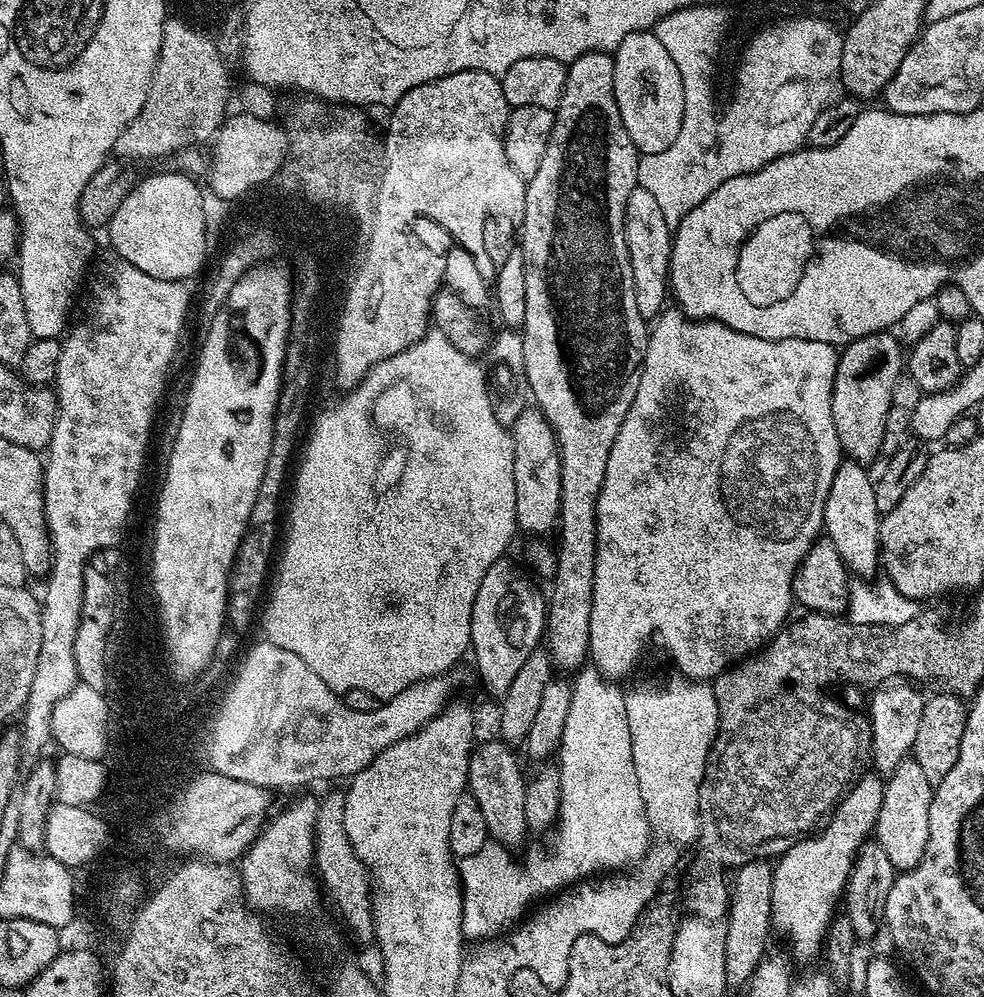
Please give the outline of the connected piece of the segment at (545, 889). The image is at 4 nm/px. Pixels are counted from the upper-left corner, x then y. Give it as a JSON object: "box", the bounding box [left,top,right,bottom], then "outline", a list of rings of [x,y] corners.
{"box":[459,666,650,942],"outline":[[[595,666],[579,669],[571,686],[570,714],[558,749],[560,819],[555,829],[556,849],[552,856],[547,856],[542,849],[536,848],[524,865],[515,864],[513,853],[495,842],[484,844],[478,854],[459,857],[460,887],[464,889],[464,934],[469,941],[483,942],[499,937],[525,915],[524,908],[531,909],[541,898],[587,881],[595,877],[592,876],[595,872],[612,874],[617,871],[615,868],[639,865],[648,854],[650,829],[642,793],[638,791],[638,774],[634,774],[634,750],[630,746],[630,722],[626,722],[625,693],[620,692],[619,683],[604,677]]]}

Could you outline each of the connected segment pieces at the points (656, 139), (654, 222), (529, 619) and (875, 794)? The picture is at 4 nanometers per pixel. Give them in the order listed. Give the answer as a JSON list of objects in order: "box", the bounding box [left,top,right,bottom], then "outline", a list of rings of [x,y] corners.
[{"box":[612,31,684,156],"outline":[[[655,31],[635,32],[616,47],[612,56],[614,62],[614,98],[618,102],[618,114],[622,114],[622,126],[630,134],[641,156],[662,154],[678,130],[682,130],[684,117],[684,95],[682,94],[682,74],[674,66],[674,58],[662,46]]]},{"box":[624,187,672,322],"outline":[[[637,187],[630,194],[624,211],[626,246],[630,250],[630,270],[634,270],[634,294],[645,321],[652,322],[665,311],[664,299],[670,296],[669,258],[672,257],[672,229],[650,190]]]},{"box":[471,558,546,698],"outline":[[[501,558],[486,570],[478,598],[474,598],[471,655],[476,655],[476,668],[484,688],[495,698],[503,698],[514,682],[522,662],[541,643],[546,632],[546,596],[528,581],[528,576],[509,558]]]},{"box":[772,775,884,961],"outline":[[[879,775],[860,776],[832,813],[832,821],[823,832],[807,836],[790,846],[790,850],[775,861],[772,870],[772,926],[792,943],[790,956],[793,961],[812,960],[821,955],[824,939],[828,936],[833,916],[837,915],[858,850],[873,835],[878,810],[882,810],[883,793],[884,780]]]}]

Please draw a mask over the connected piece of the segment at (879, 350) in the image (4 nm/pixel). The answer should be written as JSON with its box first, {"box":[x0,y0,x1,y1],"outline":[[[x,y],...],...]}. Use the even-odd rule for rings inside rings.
{"box":[830,330,906,466],"outline":[[[885,330],[851,340],[843,345],[839,357],[832,395],[834,422],[830,428],[836,431],[836,440],[844,447],[844,456],[868,466],[872,459],[880,456],[882,434],[886,434],[886,413],[890,410],[890,394],[905,371],[906,352],[901,341],[891,331]]]}

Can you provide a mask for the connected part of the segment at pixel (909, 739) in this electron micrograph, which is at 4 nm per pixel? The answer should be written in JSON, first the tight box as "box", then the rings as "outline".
{"box":[866,676,926,777],"outline":[[[903,676],[892,677],[871,689],[872,701],[868,704],[866,720],[871,729],[873,726],[887,738],[887,740],[873,739],[870,744],[870,764],[881,777],[891,776],[894,770],[898,770],[900,763],[909,759],[911,755],[914,736],[918,734],[918,722],[922,718],[926,699],[925,693],[920,693],[918,689],[920,688],[913,681]]]}

